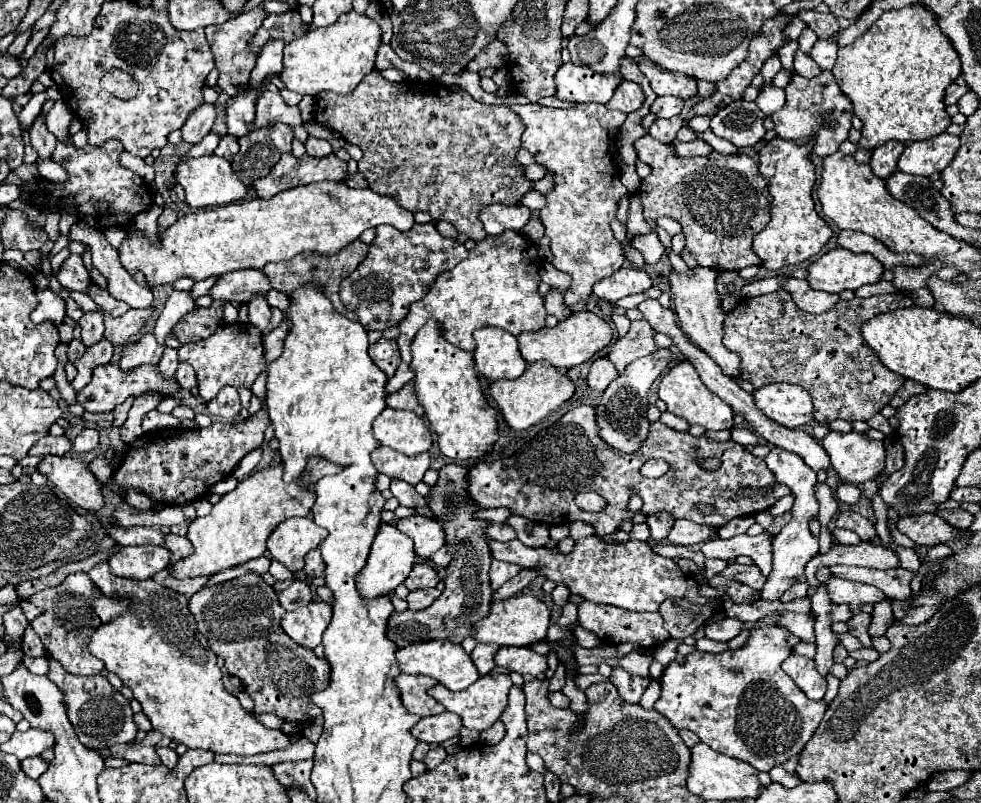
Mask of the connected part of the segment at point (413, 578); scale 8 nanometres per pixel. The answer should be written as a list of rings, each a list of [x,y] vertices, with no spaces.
[[[417,562],[417,564],[413,564],[413,570],[407,576],[405,586],[409,590],[419,590],[419,588],[433,588],[433,586],[437,586],[437,582],[439,582],[437,572],[429,564]]]

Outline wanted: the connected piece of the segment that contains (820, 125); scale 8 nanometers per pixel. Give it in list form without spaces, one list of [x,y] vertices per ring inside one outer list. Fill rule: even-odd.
[[[821,72],[815,78],[803,78],[799,74],[793,74],[789,84],[785,86],[785,96],[787,96],[785,106],[771,116],[777,136],[785,140],[815,138],[813,152],[821,158],[837,152],[839,144],[847,140],[847,134],[851,130],[853,106],[851,106],[851,100],[841,92],[833,74]]]

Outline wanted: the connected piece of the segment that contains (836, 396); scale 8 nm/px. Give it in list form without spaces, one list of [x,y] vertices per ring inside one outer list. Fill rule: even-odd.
[[[777,290],[765,296],[743,298],[737,302],[737,306],[725,318],[723,346],[741,358],[741,378],[751,382],[755,390],[771,382],[789,382],[805,388],[813,398],[813,420],[817,424],[829,424],[833,420],[869,420],[871,416],[881,412],[883,406],[889,404],[893,392],[901,388],[905,378],[891,372],[879,362],[873,350],[865,344],[861,336],[861,326],[877,314],[911,306],[915,306],[911,296],[903,292],[893,292],[849,301],[839,300],[835,307],[817,316],[799,310],[785,290]]]

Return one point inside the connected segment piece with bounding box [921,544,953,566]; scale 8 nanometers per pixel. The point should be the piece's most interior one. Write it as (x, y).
(936, 552)

